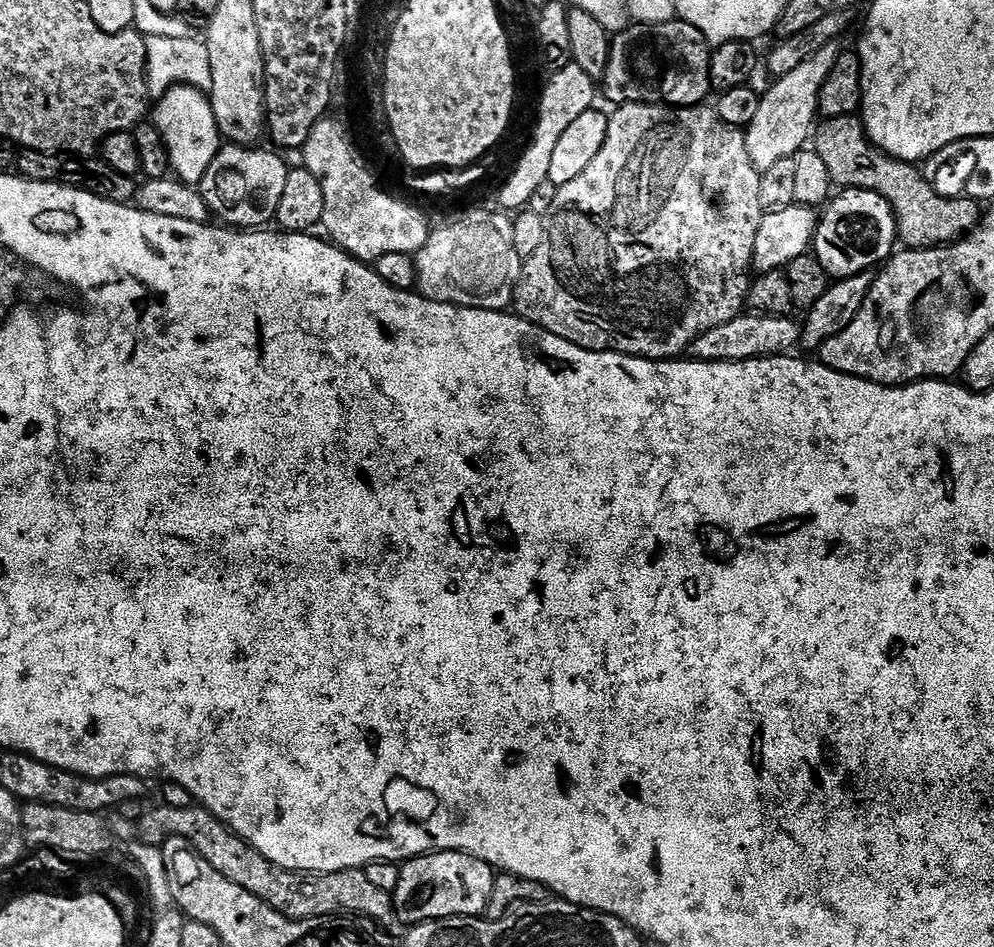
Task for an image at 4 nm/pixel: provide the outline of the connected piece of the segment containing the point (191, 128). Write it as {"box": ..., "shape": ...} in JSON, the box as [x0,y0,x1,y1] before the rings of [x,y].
{"box":[154,84,222,185],"shape":[[[177,84],[164,97],[155,101],[154,112],[155,108],[154,123],[164,139],[168,163],[175,179],[183,184],[199,185],[206,170],[210,170],[210,162],[214,162],[222,147],[222,137],[216,125],[211,99],[203,91]]]}

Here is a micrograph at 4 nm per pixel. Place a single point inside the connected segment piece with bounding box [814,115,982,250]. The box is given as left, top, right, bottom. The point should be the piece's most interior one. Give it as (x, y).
(924, 219)

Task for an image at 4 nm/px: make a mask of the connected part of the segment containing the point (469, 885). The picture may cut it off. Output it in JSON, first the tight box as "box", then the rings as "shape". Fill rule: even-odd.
{"box":[392,852,497,926],"shape":[[[429,852],[426,856],[415,856],[413,860],[405,860],[400,864],[400,877],[398,878],[398,886],[396,891],[392,893],[392,907],[394,916],[397,921],[401,920],[404,926],[415,926],[424,924],[427,920],[445,920],[451,916],[479,916],[483,917],[488,911],[488,903],[492,897],[494,890],[494,882],[496,881],[497,873],[494,871],[491,864],[484,860],[474,858],[468,852]]]}

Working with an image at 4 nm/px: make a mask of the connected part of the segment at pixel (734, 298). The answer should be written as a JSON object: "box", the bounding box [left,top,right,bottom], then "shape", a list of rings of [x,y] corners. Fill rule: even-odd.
{"box":[514,104,765,360],"shape":[[[621,104],[613,112],[616,113],[611,113],[608,116],[606,142],[602,146],[602,150],[598,150],[598,155],[594,157],[594,162],[590,162],[590,166],[586,166],[586,170],[582,170],[582,174],[578,174],[578,178],[574,178],[574,182],[566,182],[557,187],[556,197],[552,203],[550,215],[547,217],[548,229],[546,230],[546,238],[542,242],[542,246],[538,246],[535,254],[523,261],[520,270],[520,281],[516,283],[514,308],[523,320],[528,320],[531,324],[537,324],[539,328],[545,328],[550,334],[554,334],[574,346],[584,348],[587,352],[621,352],[627,356],[641,356],[644,360],[671,360],[673,358],[680,358],[691,349],[692,343],[698,337],[706,334],[706,330],[714,330],[714,326],[722,326],[745,311],[748,299],[748,285],[750,283],[748,272],[751,273],[753,271],[752,255],[754,254],[754,238],[758,238],[758,226],[765,215],[762,210],[762,202],[758,198],[760,172],[754,166],[754,162],[750,162],[750,154],[746,150],[744,132],[734,126],[730,126],[726,122],[722,122],[722,118],[716,113],[715,107],[673,108],[662,104]]]}

